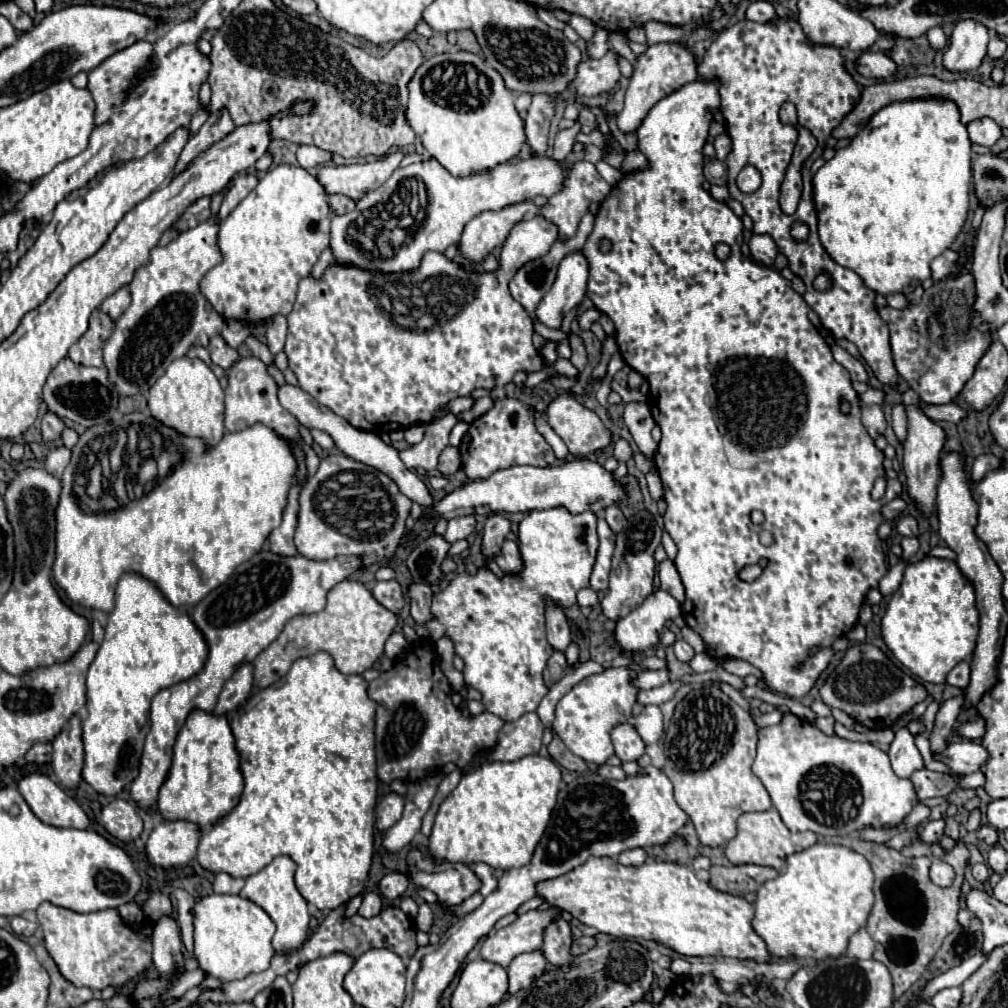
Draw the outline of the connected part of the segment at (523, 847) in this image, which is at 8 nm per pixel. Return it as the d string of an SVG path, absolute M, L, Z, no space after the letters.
M538 754L524 756L516 762L498 762L498 760L482 762L480 766L464 774L460 784L440 804L432 828L428 852L436 860L462 862L462 864L486 862L494 870L510 870L528 864L536 844L540 842L550 822L560 780L562 780L560 768L550 758L542 758Z

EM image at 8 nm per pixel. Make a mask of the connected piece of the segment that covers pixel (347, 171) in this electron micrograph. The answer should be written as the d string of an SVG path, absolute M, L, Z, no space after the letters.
M394 150L390 156L368 164L320 166L316 180L324 186L326 194L344 194L356 202L370 190L382 186L390 178L390 174L398 168L402 158L404 154L400 150Z

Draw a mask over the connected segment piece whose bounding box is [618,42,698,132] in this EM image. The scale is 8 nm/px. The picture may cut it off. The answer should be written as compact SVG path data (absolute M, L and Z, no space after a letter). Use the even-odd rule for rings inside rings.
M654 44L650 46L644 54L636 56L634 64L634 72L632 72L632 80L626 92L626 102L622 112L618 114L618 126L624 132L636 132L636 128L640 126L640 122L644 120L644 116L648 114L648 110L662 98L670 96L672 92L680 90L684 84L694 82L696 76L696 60L694 56L680 44Z

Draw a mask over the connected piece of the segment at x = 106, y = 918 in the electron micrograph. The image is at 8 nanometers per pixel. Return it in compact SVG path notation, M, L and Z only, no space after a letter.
M42 902L36 914L44 930L44 946L48 954L56 962L60 974L74 986L86 986L90 990L104 990L106 986L122 988L152 966L152 938L142 932L146 922L128 926L116 908L78 914Z

